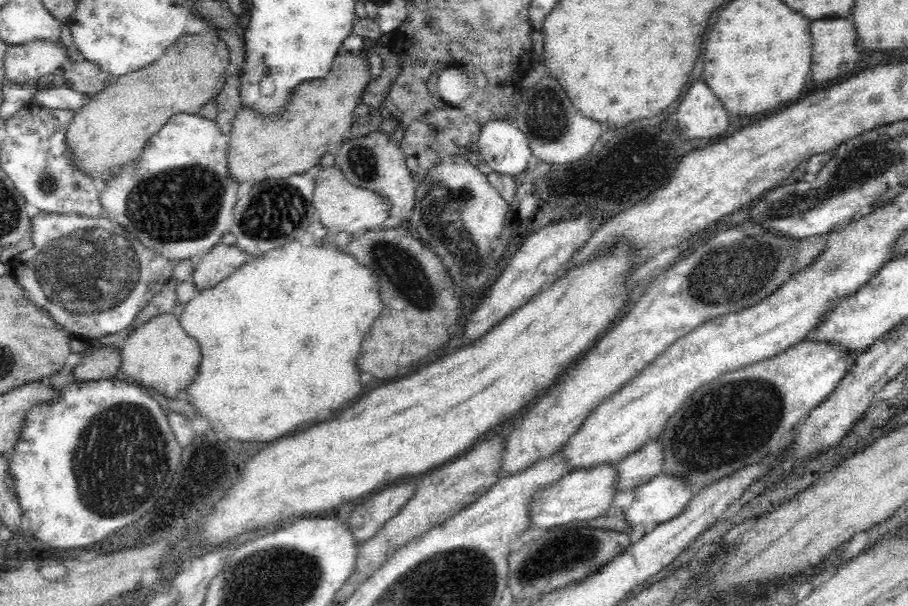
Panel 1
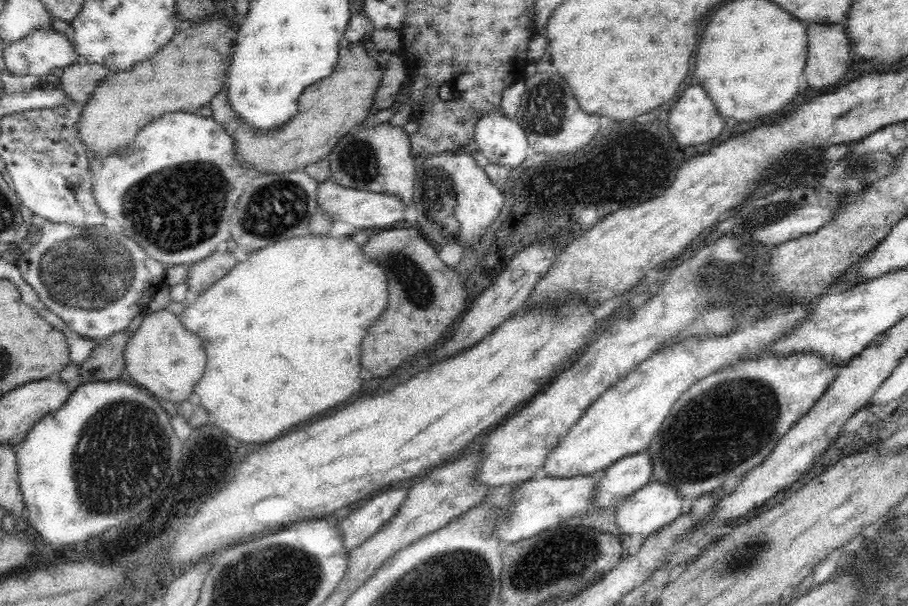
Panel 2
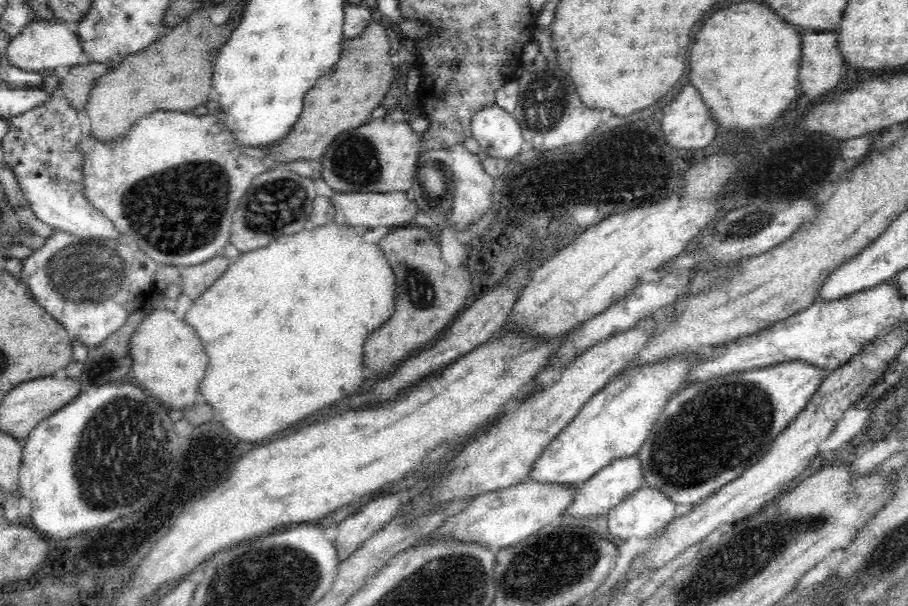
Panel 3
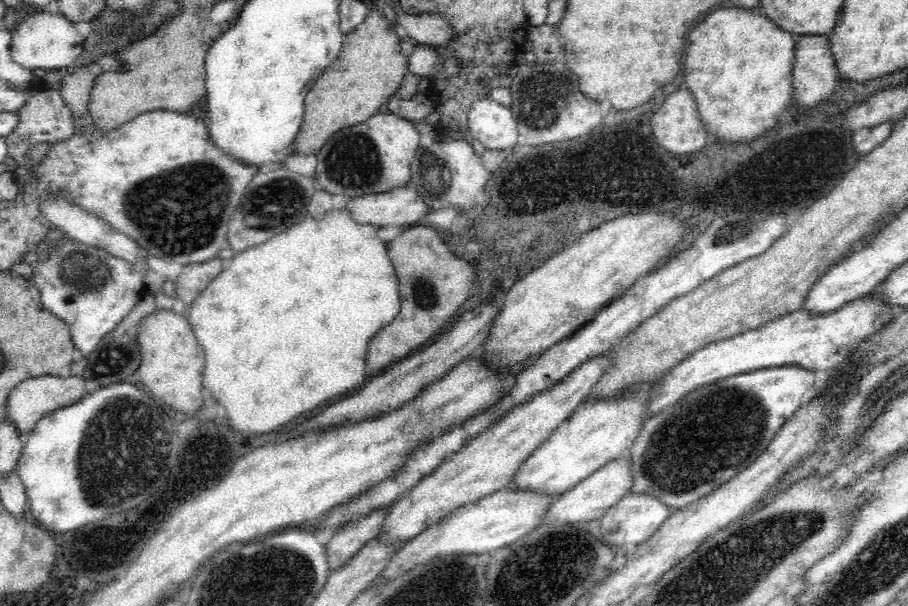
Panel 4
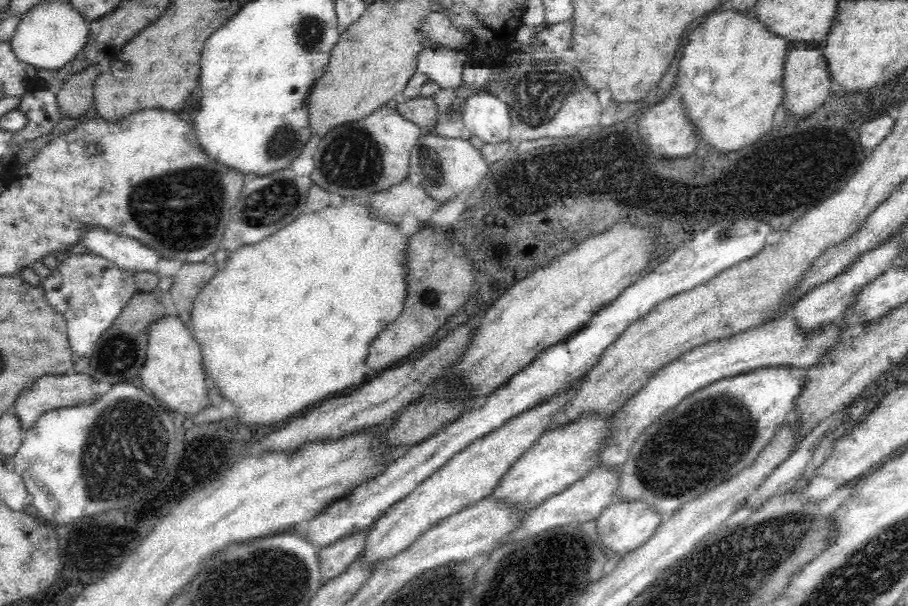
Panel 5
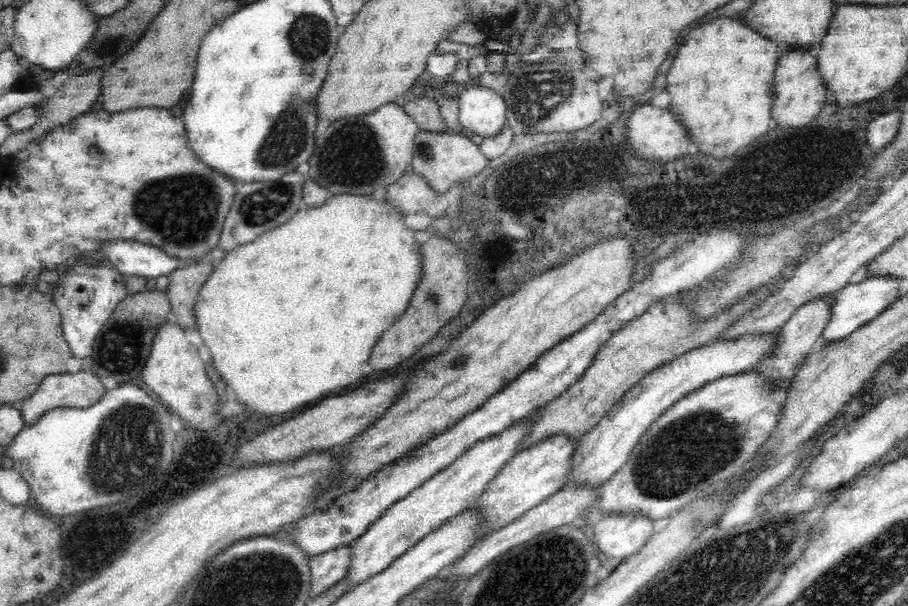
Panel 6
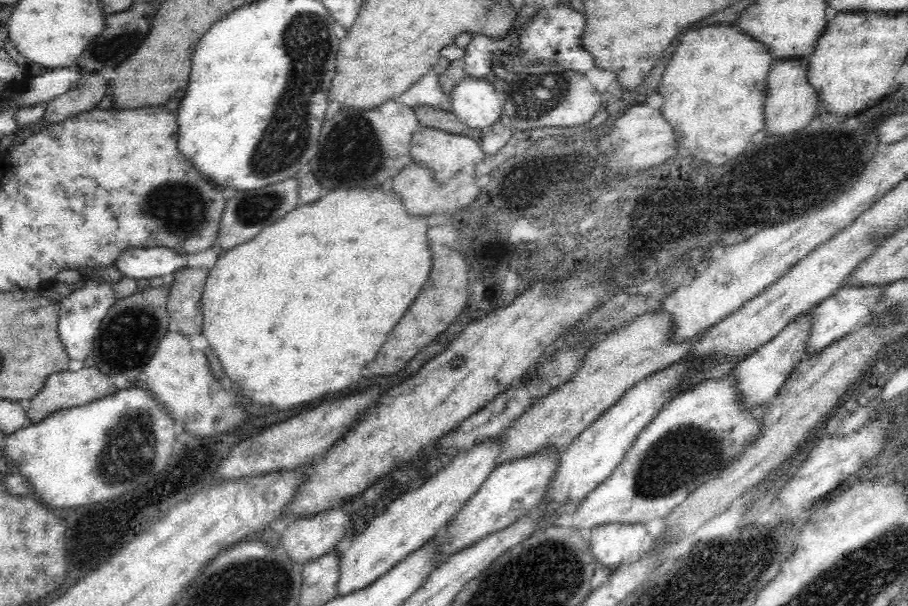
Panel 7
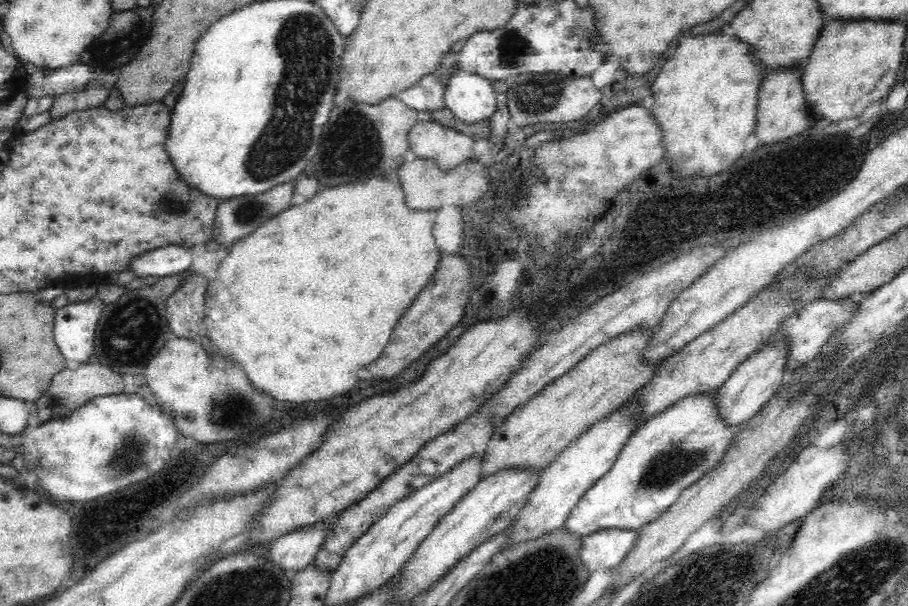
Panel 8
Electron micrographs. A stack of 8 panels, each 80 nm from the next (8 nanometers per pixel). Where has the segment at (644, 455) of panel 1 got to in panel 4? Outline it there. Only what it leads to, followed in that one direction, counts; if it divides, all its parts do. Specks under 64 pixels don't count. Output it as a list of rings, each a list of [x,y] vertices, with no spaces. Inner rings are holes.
[[[616,459],[607,462],[602,468],[576,484],[572,490],[562,493],[550,506],[542,524],[582,524],[590,520],[601,519],[606,511],[616,504],[624,495],[631,494],[631,461]]]

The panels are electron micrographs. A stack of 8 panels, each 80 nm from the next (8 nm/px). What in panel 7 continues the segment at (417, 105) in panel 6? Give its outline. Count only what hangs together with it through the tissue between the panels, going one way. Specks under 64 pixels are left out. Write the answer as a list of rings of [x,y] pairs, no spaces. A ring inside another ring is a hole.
[[[412,106],[412,111],[416,113],[418,124],[420,127],[429,129],[438,129],[452,133],[455,135],[462,135],[473,138],[473,140],[480,140],[484,131],[481,129],[473,129],[461,123],[457,117],[452,113],[446,113],[444,110],[438,110],[433,106]]]

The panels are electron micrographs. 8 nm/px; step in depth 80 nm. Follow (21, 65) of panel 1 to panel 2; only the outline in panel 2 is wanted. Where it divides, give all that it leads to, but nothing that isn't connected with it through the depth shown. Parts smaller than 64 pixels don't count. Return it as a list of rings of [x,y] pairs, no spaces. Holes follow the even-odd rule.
[[[54,30],[50,32],[33,32],[22,40],[14,41],[6,45],[3,50],[3,59],[6,71],[14,76],[41,77],[45,74],[59,73],[64,66],[81,62],[81,58],[75,52],[71,39],[66,35],[58,34]]]

